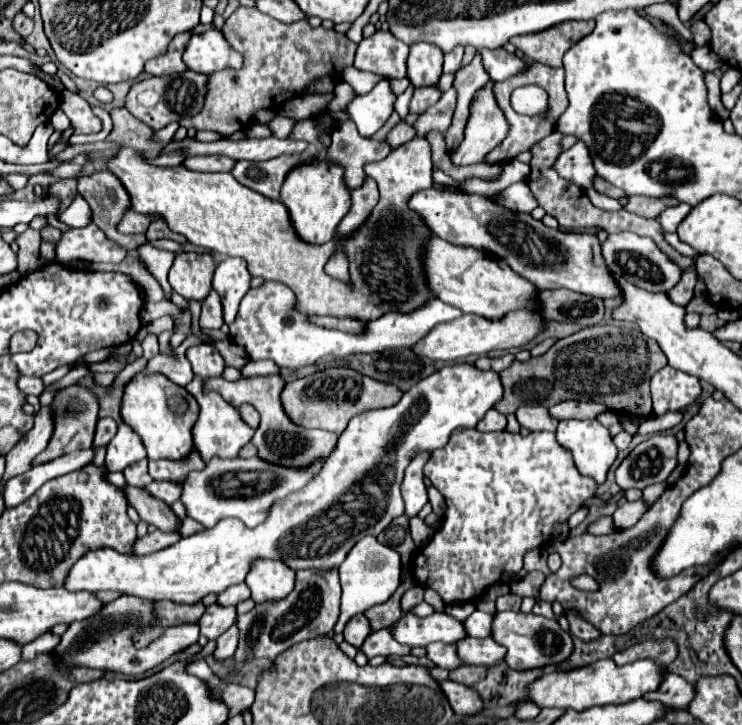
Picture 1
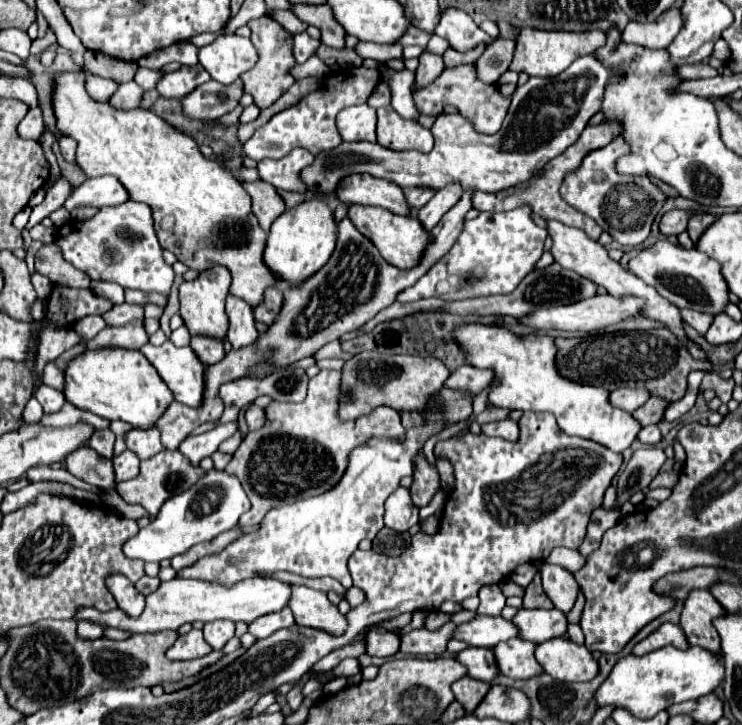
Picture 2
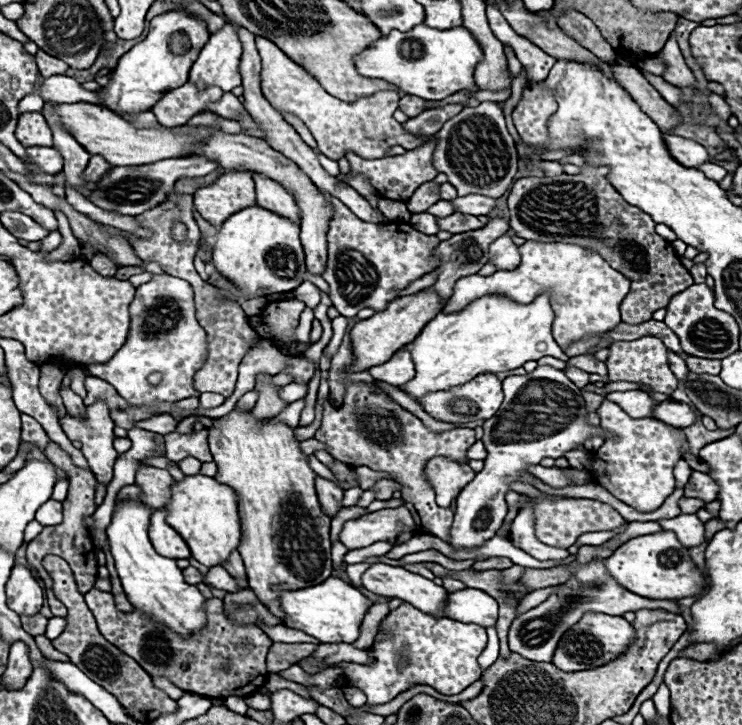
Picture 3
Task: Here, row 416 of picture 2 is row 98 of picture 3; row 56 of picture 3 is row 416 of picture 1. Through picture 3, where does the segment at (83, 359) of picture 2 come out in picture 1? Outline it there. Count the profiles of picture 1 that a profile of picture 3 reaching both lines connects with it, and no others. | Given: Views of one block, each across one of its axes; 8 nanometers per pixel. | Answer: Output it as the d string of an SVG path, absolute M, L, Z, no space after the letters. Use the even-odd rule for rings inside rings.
M138 374L124 386L124 396L120 404L122 422L132 426L142 438L142 444L150 460L168 458L180 460L192 448L192 426L198 418L196 400L182 388L170 382L164 374Z

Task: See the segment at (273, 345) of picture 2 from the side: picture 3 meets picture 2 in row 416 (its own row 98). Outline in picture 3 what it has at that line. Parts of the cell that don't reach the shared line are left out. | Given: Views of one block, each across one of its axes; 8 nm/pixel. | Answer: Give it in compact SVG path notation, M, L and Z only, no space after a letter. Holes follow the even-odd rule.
M186 82L178 90L168 90L168 94L164 94L164 98L152 106L152 112L164 126L182 126L192 116L206 110L208 102L220 100L222 94L224 92L218 86L206 86L200 90L194 82Z

